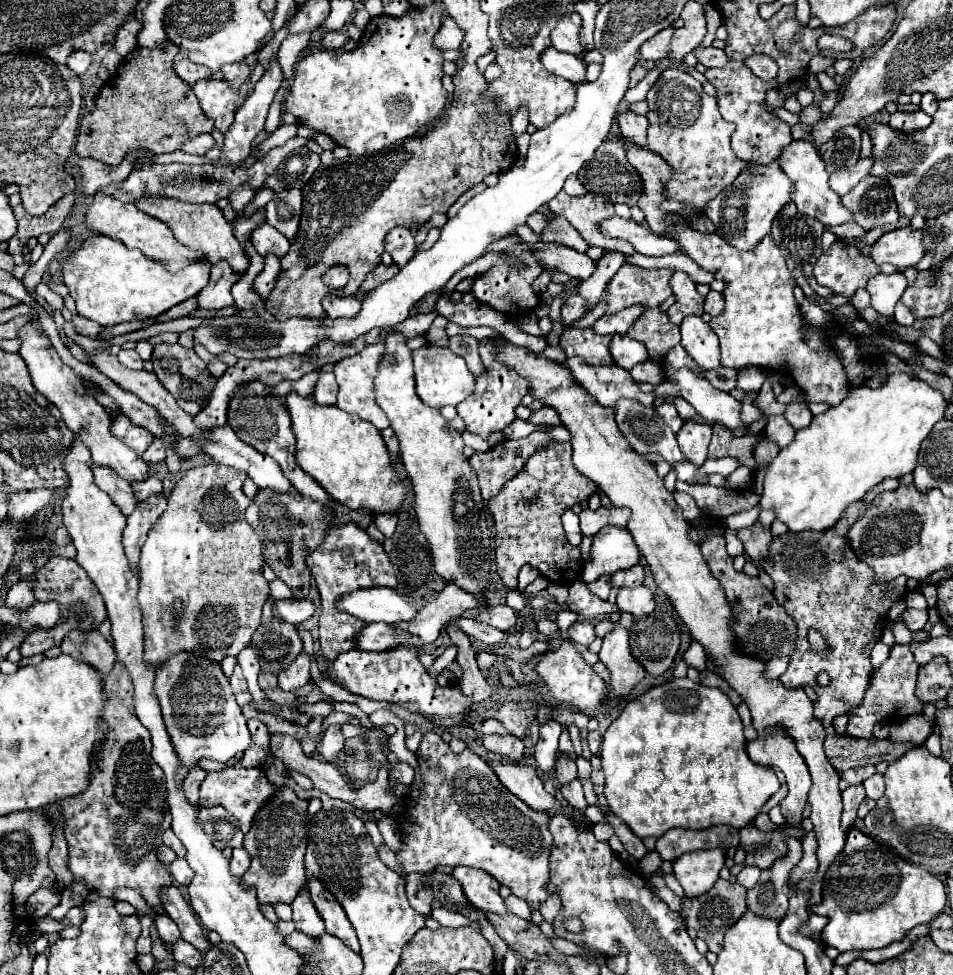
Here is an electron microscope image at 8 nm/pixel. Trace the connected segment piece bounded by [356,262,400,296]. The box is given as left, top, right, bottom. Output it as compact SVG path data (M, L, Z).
M380 262L376 268L372 268L372 270L366 274L366 278L364 278L364 282L362 282L362 286L358 288L356 294L364 296L364 294L370 292L372 288L378 288L382 282L390 280L390 276L396 276L396 272L400 272L400 266L396 266L396 264L386 266L386 264Z

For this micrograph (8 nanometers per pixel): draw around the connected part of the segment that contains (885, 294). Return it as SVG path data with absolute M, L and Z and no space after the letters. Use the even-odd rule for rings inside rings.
M896 272L896 274L876 274L872 276L872 280L868 280L866 290L872 298L872 308L882 314L882 316L892 316L894 314L894 306L900 300L900 296L904 294L908 286L908 280L904 274Z

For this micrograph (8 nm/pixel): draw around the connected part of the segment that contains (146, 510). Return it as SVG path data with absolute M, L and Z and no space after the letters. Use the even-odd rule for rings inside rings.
M152 494L144 502L138 502L134 512L128 516L128 526L124 528L124 548L128 550L126 554L130 562L136 562L140 548L146 542L148 530L164 512L164 508L166 508L166 498Z

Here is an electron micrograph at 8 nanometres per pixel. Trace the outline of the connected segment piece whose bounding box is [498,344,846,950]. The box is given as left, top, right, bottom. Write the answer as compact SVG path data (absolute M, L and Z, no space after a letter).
M506 344L500 348L498 360L504 362L506 366L514 368L520 376L530 380L530 390L534 392L536 398L542 398L546 406L552 406L558 410L562 424L570 430L572 434L572 448L574 456L572 462L574 466L588 476L618 508L630 508L630 520L628 520L628 532L634 536L634 542L638 544L642 556L648 560L650 570L654 574L654 580L658 588L670 598L674 604L676 612L692 632L692 636L710 652L720 668L720 676L744 698L752 712L752 724L758 732L762 732L768 726L784 724L788 734L794 738L798 752L806 760L812 776L812 788L808 794L808 804L810 804L810 820L814 824L812 832L816 834L816 858L818 858L818 870L816 872L806 872L802 880L798 882L798 892L808 892L808 920L800 926L800 934L818 940L822 944L822 950L826 950L826 944L822 940L822 930L828 924L826 916L812 914L812 906L820 904L822 900L822 882L824 874L830 868L832 860L844 850L846 842L846 830L842 828L840 816L842 816L842 798L840 798L840 774L832 768L824 754L824 728L820 720L814 718L812 714L812 702L806 696L804 690L788 690L780 684L780 680L766 680L762 676L764 672L764 662L760 660L750 660L742 654L736 654L734 650L734 636L728 630L730 622L730 604L724 596L724 590L720 588L718 580L710 574L702 554L700 546L694 544L686 532L688 532L688 522L682 518L680 508L676 506L672 492L666 490L664 480L656 474L654 466L640 454L632 450L628 440L622 436L622 432L616 426L614 420L614 410L604 408L592 400L588 392L584 392L570 376L566 368L562 368L558 362L550 362L546 358L536 358L534 352Z

